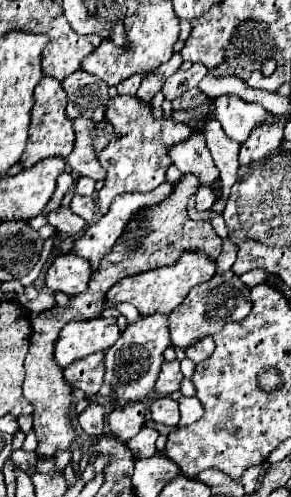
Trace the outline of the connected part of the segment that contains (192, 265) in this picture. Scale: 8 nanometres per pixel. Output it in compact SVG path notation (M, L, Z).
M187 252L173 266L127 276L121 282L113 284L113 288L107 292L107 302L111 302L111 304L129 302L139 310L141 316L151 316L155 312L169 314L173 308L177 308L183 302L183 298L189 294L189 290L193 286L211 280L213 274L215 274L215 262L205 258L201 252Z

